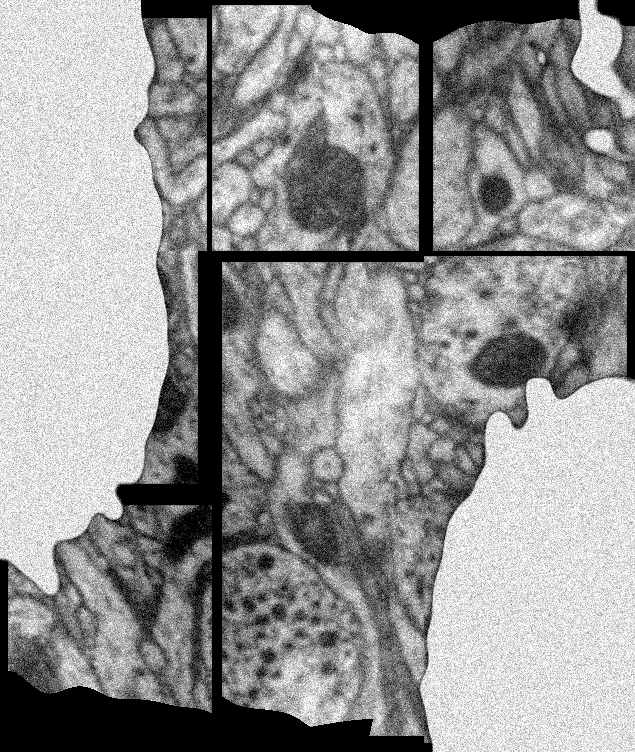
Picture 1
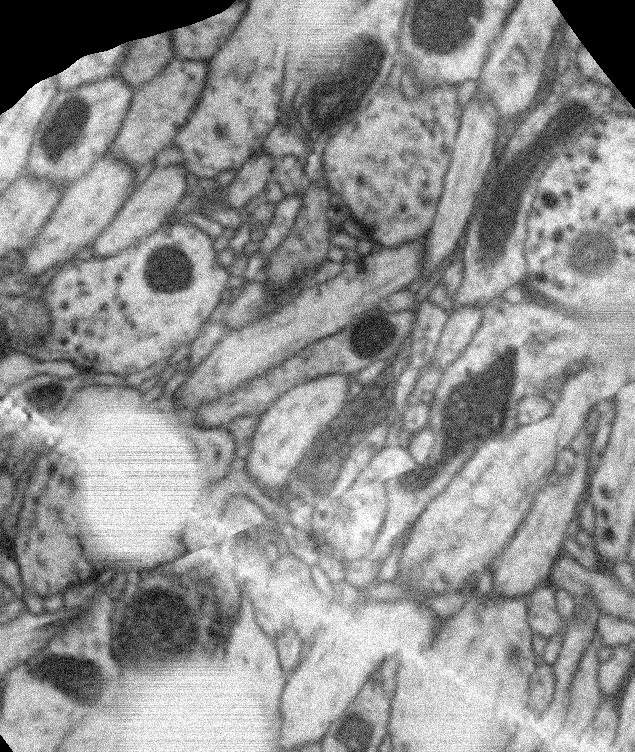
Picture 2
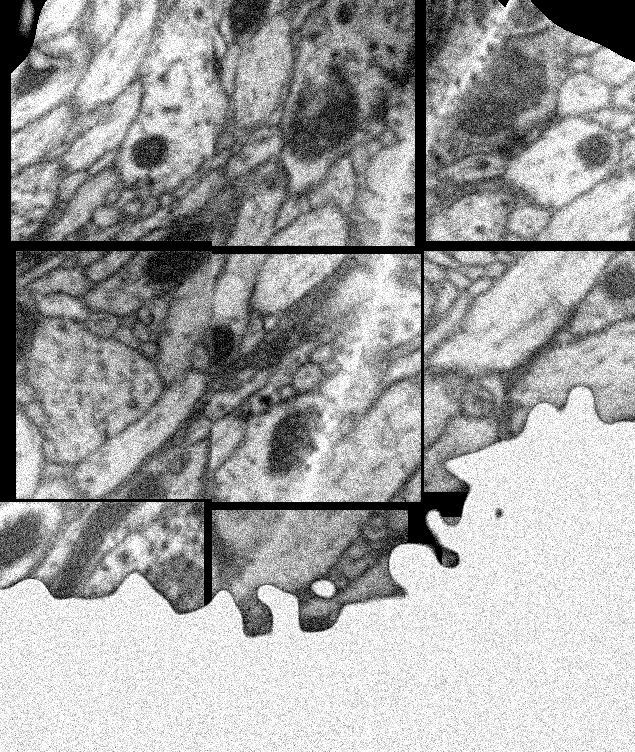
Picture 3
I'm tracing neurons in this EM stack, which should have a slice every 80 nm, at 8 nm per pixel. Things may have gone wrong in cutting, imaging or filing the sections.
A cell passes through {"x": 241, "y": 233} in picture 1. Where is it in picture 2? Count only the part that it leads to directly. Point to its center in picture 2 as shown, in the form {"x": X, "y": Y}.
{"x": 243, "y": 513}

